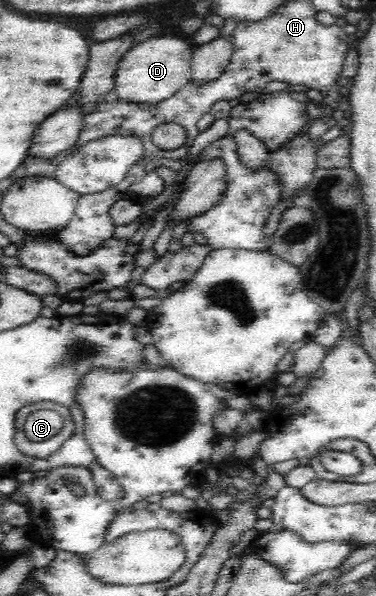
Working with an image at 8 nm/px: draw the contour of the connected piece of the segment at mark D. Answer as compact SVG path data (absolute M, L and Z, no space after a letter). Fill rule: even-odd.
M163 34L162 37L152 37L137 43L122 56L113 73L112 90L120 99L134 103L158 103L189 83L195 50L189 38Z

